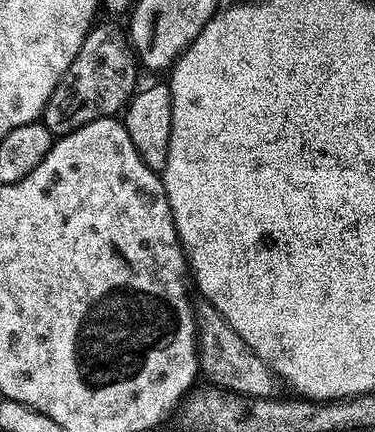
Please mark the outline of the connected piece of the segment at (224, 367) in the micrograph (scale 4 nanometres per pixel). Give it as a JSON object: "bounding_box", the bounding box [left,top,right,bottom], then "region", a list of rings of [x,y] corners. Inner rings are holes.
{"bounding_box":[195,301,279,399],"region":[[[204,301],[198,302],[195,307],[195,318],[197,320],[197,362],[199,364],[199,371],[202,376],[206,375],[211,382],[214,383],[214,388],[224,389],[226,392],[234,395],[243,395],[247,399],[271,399],[278,394],[277,386],[279,386],[278,380],[275,378],[272,371],[270,371],[268,365],[264,363],[259,356],[256,355],[252,349],[243,341],[243,337],[239,337],[239,333],[235,333],[235,329],[231,329],[231,325],[215,310],[209,303]]]}

